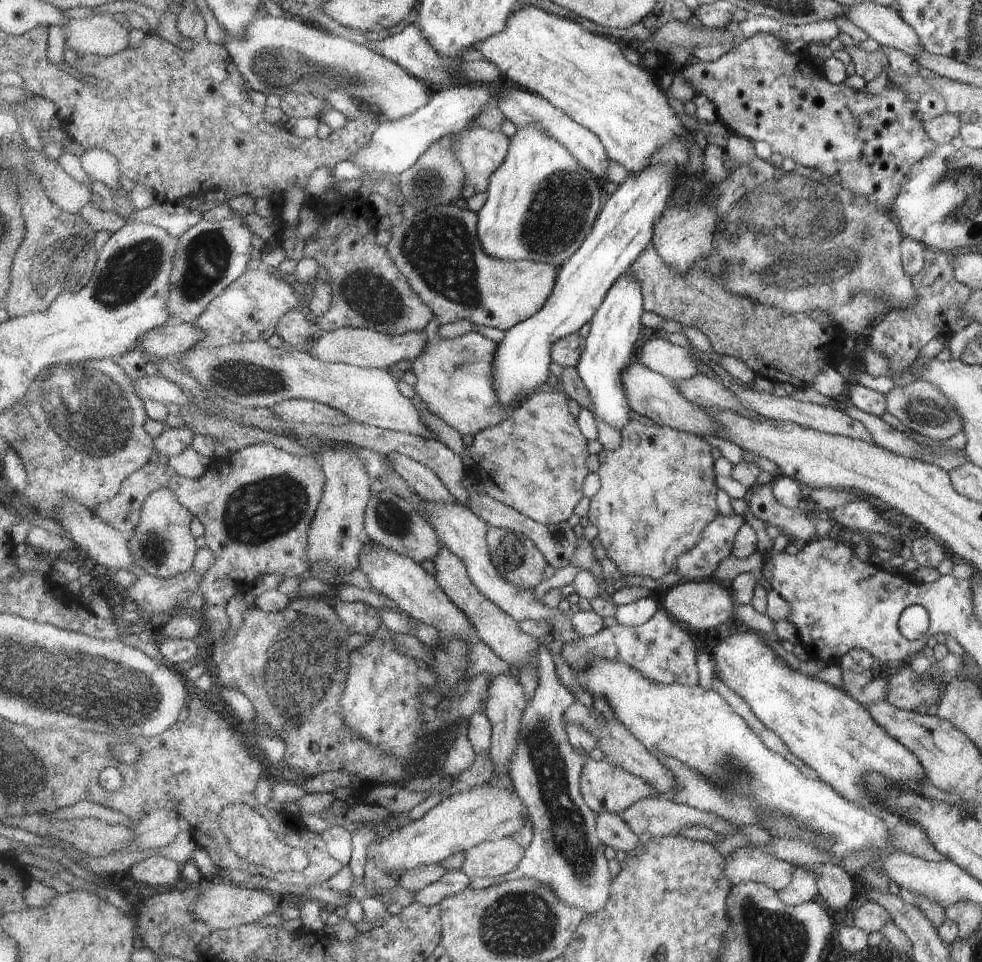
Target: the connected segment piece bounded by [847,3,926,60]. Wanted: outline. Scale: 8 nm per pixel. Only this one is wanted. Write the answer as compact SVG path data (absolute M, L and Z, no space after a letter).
M860 3L848 8L847 19L880 45L901 50L915 60L919 51L926 51L914 29L899 15L897 8L876 3Z

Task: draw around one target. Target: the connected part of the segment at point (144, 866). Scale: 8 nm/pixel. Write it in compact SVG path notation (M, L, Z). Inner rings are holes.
M155 855L136 863L131 868L133 883L152 884L152 886L174 886L182 878L183 864L164 856Z

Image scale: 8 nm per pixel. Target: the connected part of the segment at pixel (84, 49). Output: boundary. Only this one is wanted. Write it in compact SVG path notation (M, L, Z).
M98 14L74 19L65 28L67 44L80 58L88 55L116 56L130 46L130 31L116 16Z

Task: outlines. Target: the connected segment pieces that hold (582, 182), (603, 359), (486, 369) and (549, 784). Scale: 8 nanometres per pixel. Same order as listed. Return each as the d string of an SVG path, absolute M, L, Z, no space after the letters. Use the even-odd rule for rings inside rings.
M537 125L520 129L511 138L506 162L491 178L489 197L479 213L479 232L482 244L490 256L505 261L538 261L561 268L582 248L589 238L596 220L601 218L604 190L600 179L584 168L567 145L554 139Z
M626 273L613 286L613 290L602 303L601 310L591 322L587 347L577 368L582 380L591 390L595 404L595 410L592 412L596 420L603 420L621 432L630 422L630 410L633 410L627 394L628 389L625 388L624 374L634 362L632 356L644 330L642 324L644 312L646 308L644 308L644 291L641 282L634 275Z
M436 317L430 326L423 331L423 335L429 340L429 350L411 365L410 372L417 376L417 384L414 387L416 396L419 396L429 404L430 410L453 426L462 434L477 435L487 428L496 426L508 419L512 412L501 403L498 394L496 380L497 352L501 343L497 343L481 333L470 333L457 339L446 339L441 335L441 322Z
M541 646L539 652L541 686L536 693L533 705L525 711L522 723L521 743L513 754L513 763L509 766L512 782L520 793L522 800L533 822L534 838L527 848L527 856L521 866L514 873L500 877L505 882L524 877L540 879L549 884L570 906L583 908L587 916L597 915L608 907L610 895L613 892L612 872L606 854L600 847L604 844L598 836L598 813L590 808L585 799L583 776L585 766L590 758L580 754L570 744L568 730L566 730L565 714L567 708L577 702L576 696L562 684L556 672L556 662L550 649Z

